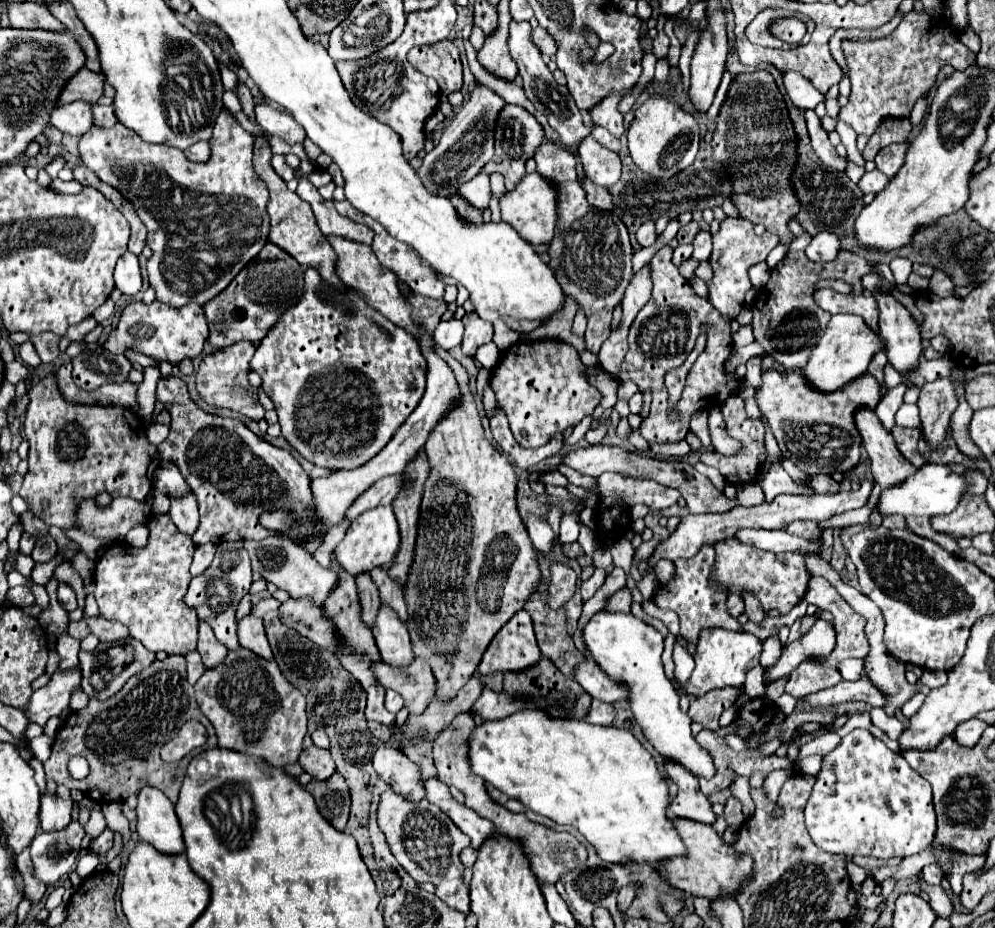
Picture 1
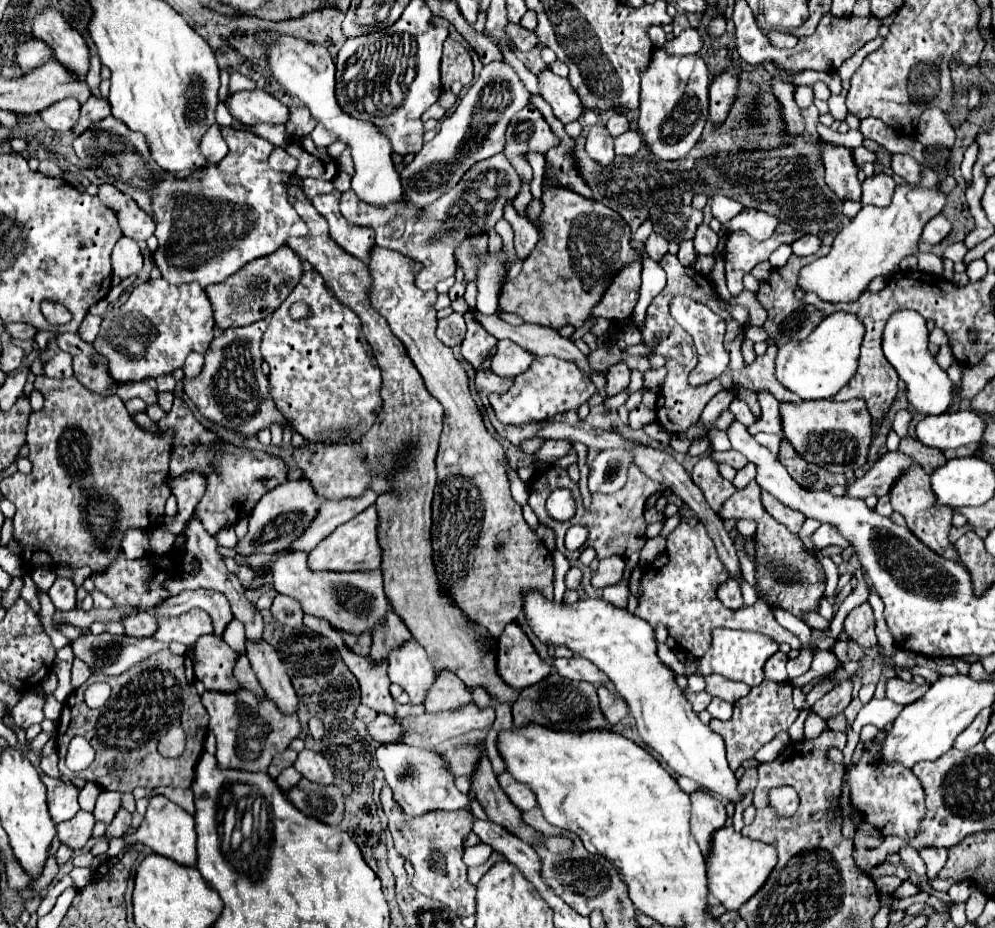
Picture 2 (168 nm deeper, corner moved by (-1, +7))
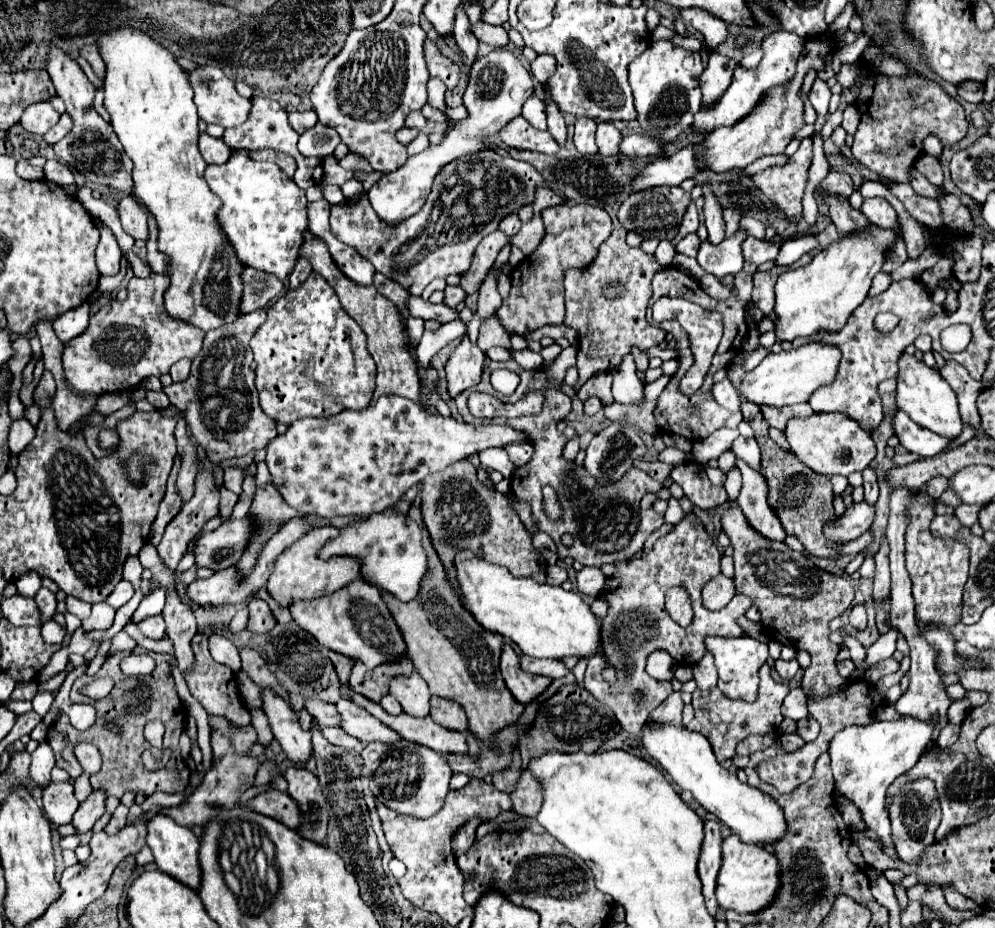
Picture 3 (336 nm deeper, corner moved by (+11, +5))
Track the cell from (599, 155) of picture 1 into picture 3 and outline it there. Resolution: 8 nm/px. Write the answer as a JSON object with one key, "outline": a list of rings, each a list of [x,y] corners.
{"outline":[[[578,118],[576,128],[574,128],[574,146],[582,154],[598,154],[596,142],[594,142],[594,132],[596,132],[596,120],[592,118]]]}

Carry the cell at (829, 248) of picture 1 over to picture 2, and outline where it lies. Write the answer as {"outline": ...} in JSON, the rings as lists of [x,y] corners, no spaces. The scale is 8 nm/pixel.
{"outline":[[[812,234],[810,236],[802,236],[800,240],[796,240],[792,244],[792,252],[796,256],[812,256],[812,254],[818,252],[818,248],[820,248],[820,238],[812,236]]]}

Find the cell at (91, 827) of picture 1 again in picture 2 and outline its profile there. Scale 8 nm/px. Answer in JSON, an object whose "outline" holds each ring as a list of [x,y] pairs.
{"outline":[[[104,790],[104,792],[98,796],[96,808],[94,808],[96,820],[110,824],[110,822],[114,820],[114,816],[116,816],[118,810],[120,810],[120,794],[118,794],[118,792],[108,792],[108,790]]]}

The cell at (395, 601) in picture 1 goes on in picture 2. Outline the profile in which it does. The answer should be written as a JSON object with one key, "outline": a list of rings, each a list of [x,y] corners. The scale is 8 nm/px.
{"outline":[[[390,610],[388,618],[386,618],[386,624],[378,626],[372,634],[372,650],[370,650],[372,662],[386,660],[388,650],[396,650],[396,646],[402,646],[410,638],[412,636],[410,636],[408,628],[404,626],[404,622],[400,620],[400,616]]]}

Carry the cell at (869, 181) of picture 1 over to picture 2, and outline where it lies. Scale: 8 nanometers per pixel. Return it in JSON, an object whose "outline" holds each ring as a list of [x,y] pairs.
{"outline":[[[876,174],[862,182],[862,202],[872,206],[888,206],[892,202],[896,182],[892,176]]]}

